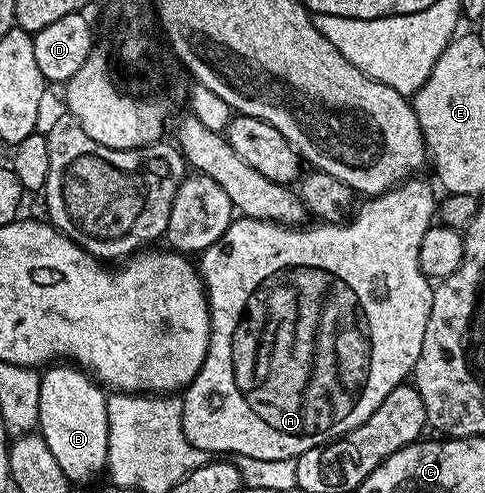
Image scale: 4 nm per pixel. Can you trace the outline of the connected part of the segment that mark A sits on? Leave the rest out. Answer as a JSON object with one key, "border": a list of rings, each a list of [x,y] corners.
{"border":[[[410,178],[402,180],[396,188],[390,188],[388,192],[380,192],[377,196],[368,197],[364,201],[365,205],[361,209],[358,207],[352,213],[351,218],[346,219],[344,222],[313,222],[310,228],[305,228],[306,226],[275,224],[272,220],[234,219],[227,226],[226,232],[217,241],[212,242],[211,246],[207,246],[205,251],[200,253],[199,271],[201,273],[201,280],[205,284],[205,296],[209,299],[209,349],[199,374],[195,374],[195,378],[191,381],[188,388],[184,389],[181,402],[183,406],[183,414],[181,415],[183,418],[183,434],[187,434],[187,442],[191,442],[191,446],[195,446],[208,454],[229,454],[225,452],[231,452],[233,454],[231,456],[235,458],[246,456],[247,458],[255,459],[296,460],[297,457],[307,450],[319,448],[322,444],[328,444],[330,440],[339,440],[351,430],[363,426],[363,422],[367,422],[367,418],[371,418],[371,414],[375,414],[375,410],[379,410],[379,402],[383,402],[383,398],[387,398],[387,394],[391,394],[391,390],[395,390],[395,386],[404,384],[410,379],[415,362],[419,362],[419,350],[423,350],[423,334],[427,334],[427,318],[431,318],[431,302],[433,301],[434,290],[434,285],[429,277],[423,274],[423,270],[419,266],[419,242],[423,242],[423,234],[427,234],[427,230],[433,227],[435,213],[439,208],[438,201],[436,199],[433,201],[432,186],[427,181],[421,179]]]}

